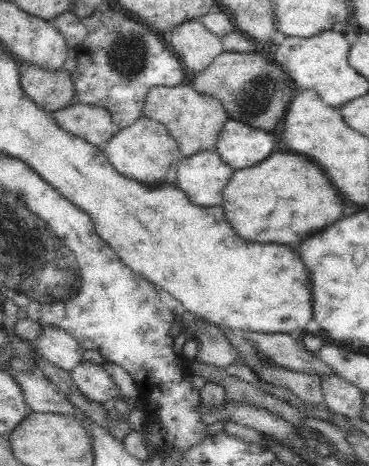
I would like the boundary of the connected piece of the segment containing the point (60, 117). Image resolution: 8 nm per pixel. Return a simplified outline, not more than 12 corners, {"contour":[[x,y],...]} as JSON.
{"contour":[[72,103],[51,113],[63,130],[103,147],[116,133],[100,106]]}

